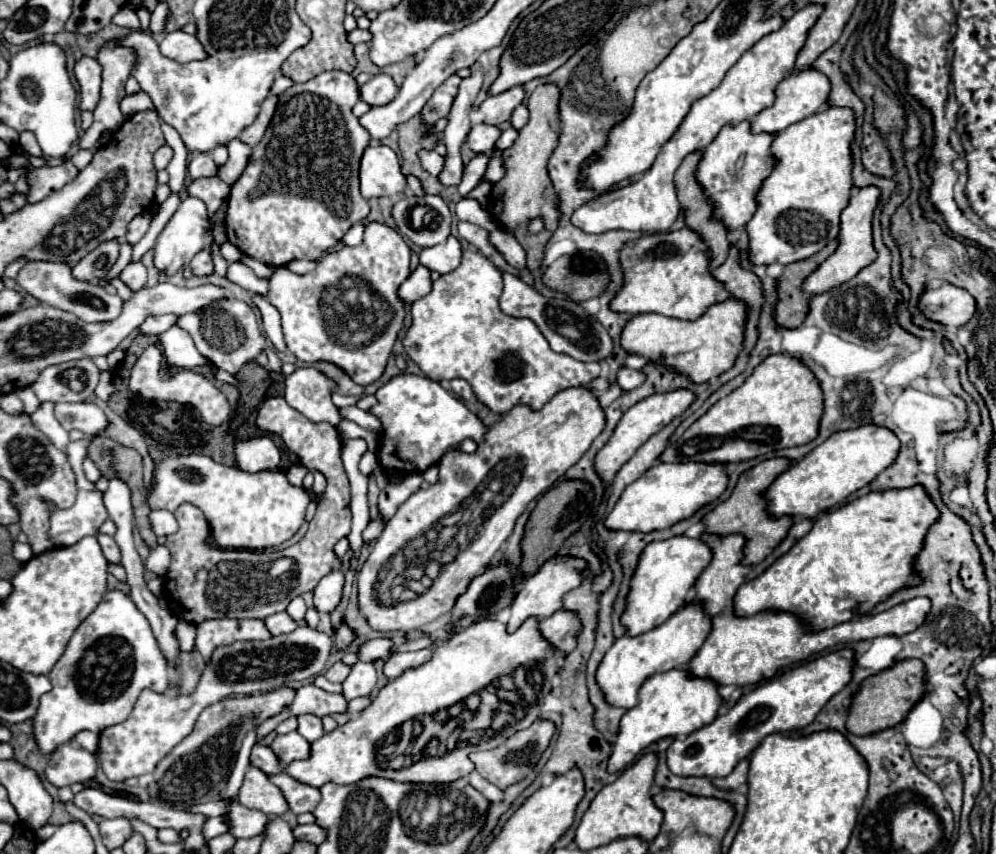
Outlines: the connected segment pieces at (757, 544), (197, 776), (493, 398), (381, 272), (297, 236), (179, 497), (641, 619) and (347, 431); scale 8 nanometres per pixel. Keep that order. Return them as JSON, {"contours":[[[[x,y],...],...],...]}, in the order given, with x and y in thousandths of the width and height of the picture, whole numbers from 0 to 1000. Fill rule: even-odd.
{"contours":[[[[775,536],[775,539],[767,539],[761,546],[749,550],[743,560],[741,567],[735,576],[735,581],[721,590],[717,597],[713,597],[711,602],[707,602],[705,611],[709,616],[709,625],[717,625],[717,628],[731,628],[731,625],[745,625],[749,630],[749,642],[747,642],[747,653],[745,660],[747,663],[757,663],[761,658],[765,658],[789,628],[791,618],[793,618],[793,607],[783,607],[783,609],[775,609],[769,602],[769,588],[765,583],[765,576],[777,564],[777,560],[789,550],[793,543],[793,539],[789,536]]],[[[285,803],[269,813],[243,815],[243,817],[235,815],[209,827],[197,843],[195,855],[179,874],[175,874],[175,878],[157,897],[155,913],[149,920],[153,937],[173,946],[187,948],[195,941],[219,934],[219,930],[227,925],[233,904],[233,892],[239,883],[245,859],[251,852],[261,850],[267,841],[279,836],[285,827],[291,827],[295,813],[297,808]]],[[[464,297],[464,307],[456,319],[442,323],[432,344],[412,358],[414,377],[408,386],[404,405],[408,415],[420,426],[420,431],[434,445],[454,445],[466,443],[474,452],[478,466],[488,473],[498,485],[508,485],[520,473],[530,473],[534,478],[544,478],[556,461],[568,454],[578,454],[592,450],[596,438],[602,438],[600,424],[584,424],[574,417],[560,415],[552,407],[540,382],[530,372],[508,370],[500,361],[500,347],[504,344],[504,321],[494,307],[482,297]]],[[[373,260],[365,269],[365,283],[361,288],[343,288],[327,297],[307,323],[297,323],[289,314],[277,314],[271,326],[269,354],[281,365],[287,405],[301,424],[337,426],[357,450],[367,452],[384,440],[404,384],[408,361],[398,349],[398,340],[408,323],[412,323],[412,290],[400,272],[382,260]],[[333,337],[343,337],[335,356]],[[347,340],[355,344],[351,351],[347,351]],[[333,365],[339,368],[343,377],[339,393]]],[[[323,84],[319,87],[315,94],[309,94],[305,98],[293,98],[283,112],[279,112],[279,126],[277,133],[271,143],[271,148],[267,150],[265,162],[255,171],[253,183],[249,187],[247,199],[243,201],[243,206],[233,215],[231,220],[231,230],[229,230],[229,246],[227,246],[227,274],[231,286],[235,286],[243,297],[253,300],[269,311],[287,311],[293,304],[319,304],[329,290],[333,290],[337,283],[341,283],[341,279],[347,274],[347,269],[361,260],[363,255],[369,253],[371,241],[369,234],[363,232],[361,227],[361,215],[359,215],[359,194],[361,194],[361,185],[365,173],[371,166],[371,157],[359,145],[359,138],[353,133],[353,124],[359,119],[361,110],[359,110],[359,98],[357,94],[347,87],[347,84]]],[[[201,532],[169,534],[157,541],[149,581],[151,595],[175,600],[177,590],[185,588],[199,593],[207,602],[219,639],[231,644],[265,644],[269,639],[281,639],[299,623],[311,590],[311,578],[305,571],[291,569],[281,550],[251,555]]],[[[677,628],[673,632],[653,635],[643,649],[641,663],[633,679],[629,712],[622,721],[629,745],[641,745],[667,731],[683,710],[689,707],[697,679],[701,679],[709,660],[713,660],[713,642],[703,630]]],[[[345,492],[343,496],[339,496],[337,501],[339,501],[339,508],[343,511],[345,518],[347,518],[347,515],[353,515],[353,513],[363,513],[363,515],[367,515],[369,527],[371,527],[373,532],[378,532],[380,518],[378,518],[378,508],[376,508],[376,506],[371,506],[371,504],[367,504],[367,501],[361,501],[359,496],[349,494],[349,492]]]]}

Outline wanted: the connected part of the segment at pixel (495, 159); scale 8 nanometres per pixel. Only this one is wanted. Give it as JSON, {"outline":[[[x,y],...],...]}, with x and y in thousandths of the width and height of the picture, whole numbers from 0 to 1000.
{"outline":[[[500,176],[500,178],[494,183],[492,192],[490,192],[490,199],[488,199],[488,211],[500,213],[500,211],[504,208],[504,204],[506,204],[506,192],[504,192],[504,178]]]}

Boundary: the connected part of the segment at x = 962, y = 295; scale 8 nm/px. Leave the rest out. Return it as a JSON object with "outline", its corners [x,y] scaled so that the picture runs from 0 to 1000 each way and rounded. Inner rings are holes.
{"outline":[[[946,333],[942,337],[928,335],[922,347],[922,361],[932,375],[938,375],[950,384],[968,382],[980,365],[978,349],[956,333]]]}

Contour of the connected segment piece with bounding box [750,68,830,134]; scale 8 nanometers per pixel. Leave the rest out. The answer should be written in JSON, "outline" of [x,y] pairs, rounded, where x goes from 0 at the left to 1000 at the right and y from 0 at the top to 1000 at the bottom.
{"outline":[[[807,80],[807,82],[797,82],[789,94],[785,94],[785,98],[781,98],[781,108],[779,108],[779,117],[773,126],[767,126],[765,131],[761,131],[761,136],[757,136],[757,141],[753,143],[753,152],[757,157],[763,155],[771,155],[771,157],[779,157],[787,150],[791,150],[797,143],[803,143],[807,138],[811,138],[813,133],[817,133],[819,129],[823,129],[823,124],[831,117],[833,110],[833,96],[829,94],[829,89],[825,89],[823,84],[815,82],[815,80]]]}

